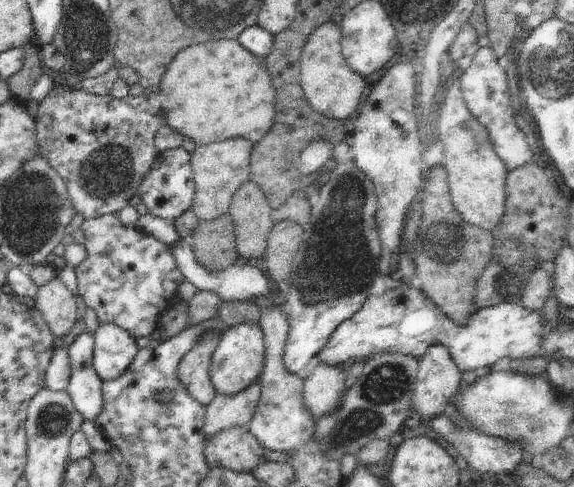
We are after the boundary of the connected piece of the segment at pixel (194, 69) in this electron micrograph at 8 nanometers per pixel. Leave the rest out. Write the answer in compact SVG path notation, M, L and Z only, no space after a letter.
M220 39L178 52L162 76L160 90L168 99L163 121L199 145L243 137L256 144L270 132L275 113L273 82L265 60L248 52L238 39Z

